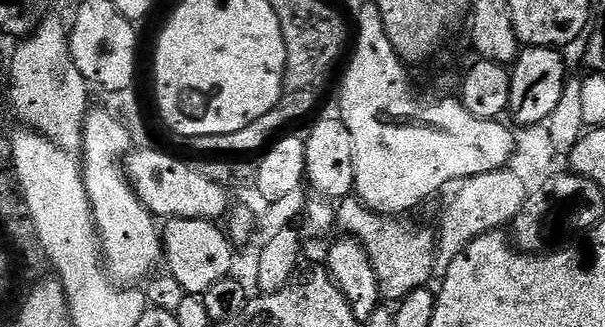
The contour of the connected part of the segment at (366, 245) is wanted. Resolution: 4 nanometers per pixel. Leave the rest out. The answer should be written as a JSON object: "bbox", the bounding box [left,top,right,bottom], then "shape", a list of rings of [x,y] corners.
{"bbox":[336,195,438,303],"shape":[[[354,195],[341,198],[336,205],[337,228],[342,228],[343,234],[357,240],[367,252],[381,296],[390,303],[403,301],[412,291],[427,288],[431,284],[430,279],[435,276],[438,249],[435,230],[406,220],[410,219],[372,211]]]}

